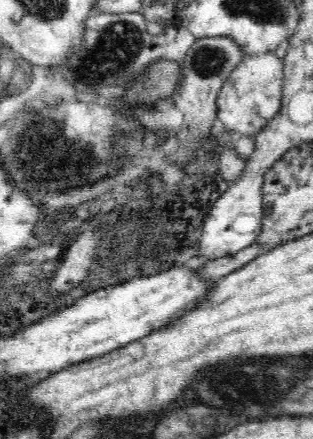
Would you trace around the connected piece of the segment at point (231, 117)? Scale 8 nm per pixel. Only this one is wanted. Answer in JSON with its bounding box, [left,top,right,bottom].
[217,51,284,136]

